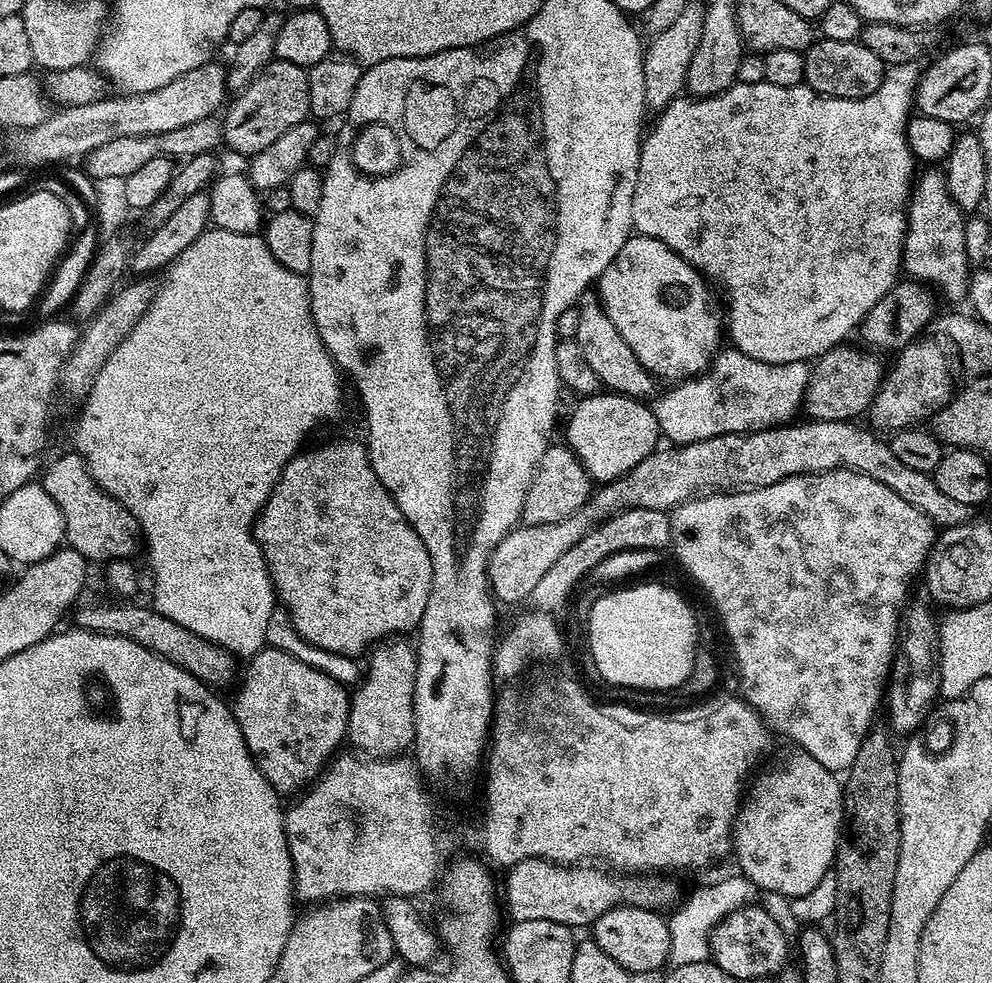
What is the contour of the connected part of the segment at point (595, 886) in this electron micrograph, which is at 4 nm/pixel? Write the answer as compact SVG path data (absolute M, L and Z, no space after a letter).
M530 859L511 865L507 872L504 884L502 880L502 908L515 922L558 922L579 930L621 904L665 910L677 903L675 879L664 874L613 874L596 866L565 866Z

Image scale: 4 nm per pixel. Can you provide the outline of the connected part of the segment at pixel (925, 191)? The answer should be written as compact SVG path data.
M932 166L915 177L912 199L908 201L908 229L904 235L903 271L911 279L931 286L941 297L963 301L968 295L968 232L964 229L966 213L956 204L939 167Z

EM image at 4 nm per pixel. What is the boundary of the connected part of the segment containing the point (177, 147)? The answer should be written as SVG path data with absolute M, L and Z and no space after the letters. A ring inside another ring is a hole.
M207 116L206 118L198 118L198 122L189 122L187 126L182 126L178 130L166 130L162 134L154 134L153 136L131 136L130 138L114 138L110 142L106 142L105 145L98 146L97 149L89 152L86 156L86 171L89 176L95 179L102 178L124 178L130 174L134 174L134 170L138 170L139 167L145 162L150 162L150 158L155 156L167 156L169 158L177 158L181 161L194 158L198 154L212 154L217 150L216 147L221 147L224 138L224 126L223 123L216 116Z

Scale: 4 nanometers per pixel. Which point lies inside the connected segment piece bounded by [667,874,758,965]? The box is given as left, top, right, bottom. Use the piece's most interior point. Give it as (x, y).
(690, 927)

